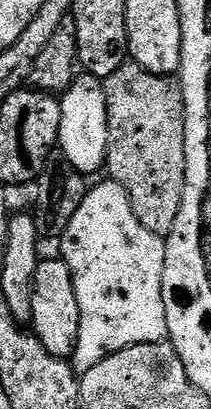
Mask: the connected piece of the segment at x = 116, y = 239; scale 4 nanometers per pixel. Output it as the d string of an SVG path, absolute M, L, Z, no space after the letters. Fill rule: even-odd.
M104 179L101 185L93 184L82 199L82 207L70 219L63 237L59 238L59 256L70 267L74 279L74 291L78 295L80 326L78 347L74 347L70 364L77 374L98 367L102 359L142 343L165 340L166 307L162 303L162 267L166 259L164 241L157 233L146 231L133 215L128 192L117 181Z

